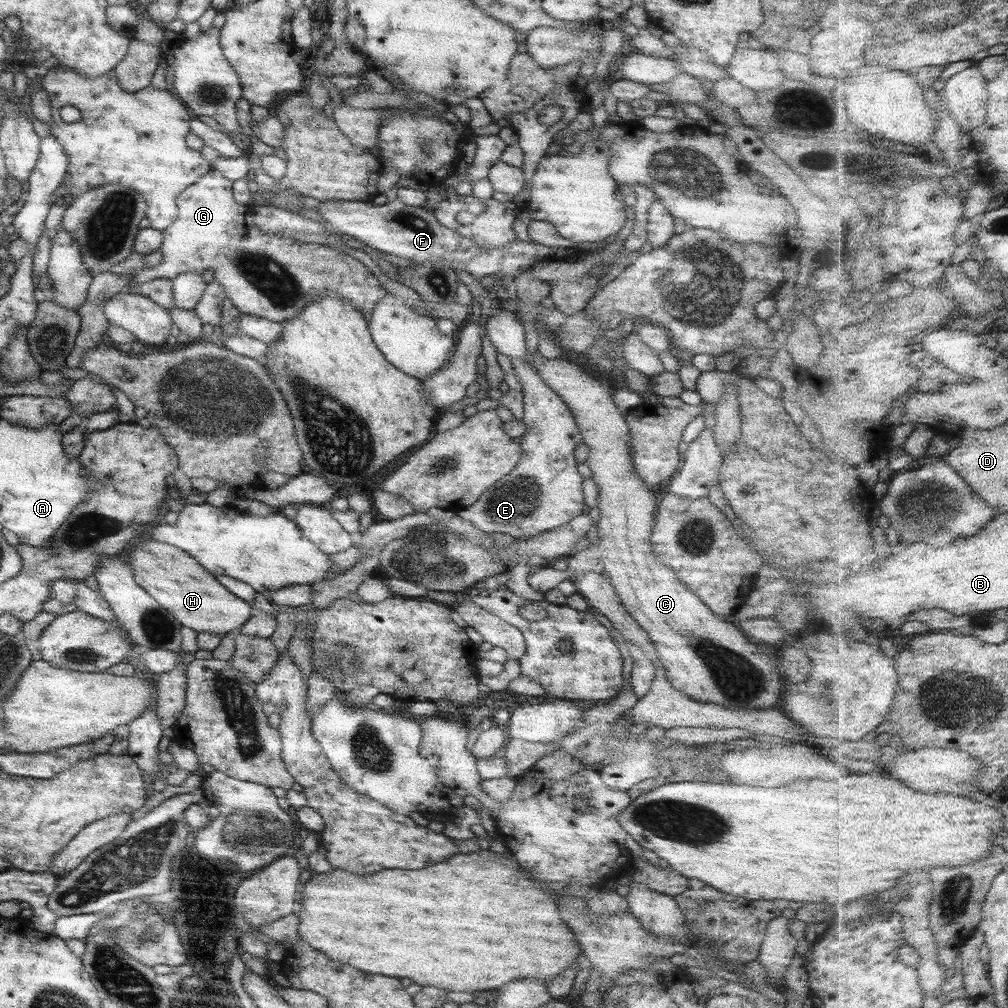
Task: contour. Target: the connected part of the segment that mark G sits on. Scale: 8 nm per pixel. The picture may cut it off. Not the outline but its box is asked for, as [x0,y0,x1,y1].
[122,169,386,323]

